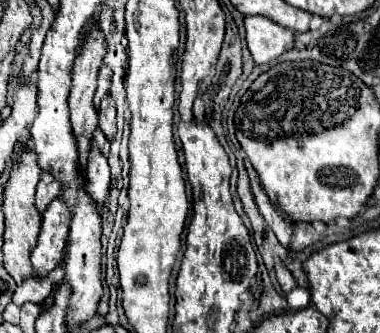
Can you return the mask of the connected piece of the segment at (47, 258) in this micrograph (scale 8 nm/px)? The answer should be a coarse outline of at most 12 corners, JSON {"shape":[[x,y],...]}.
{"shape":[[57,197],[43,213],[31,265],[37,279],[65,259],[67,205]]}

